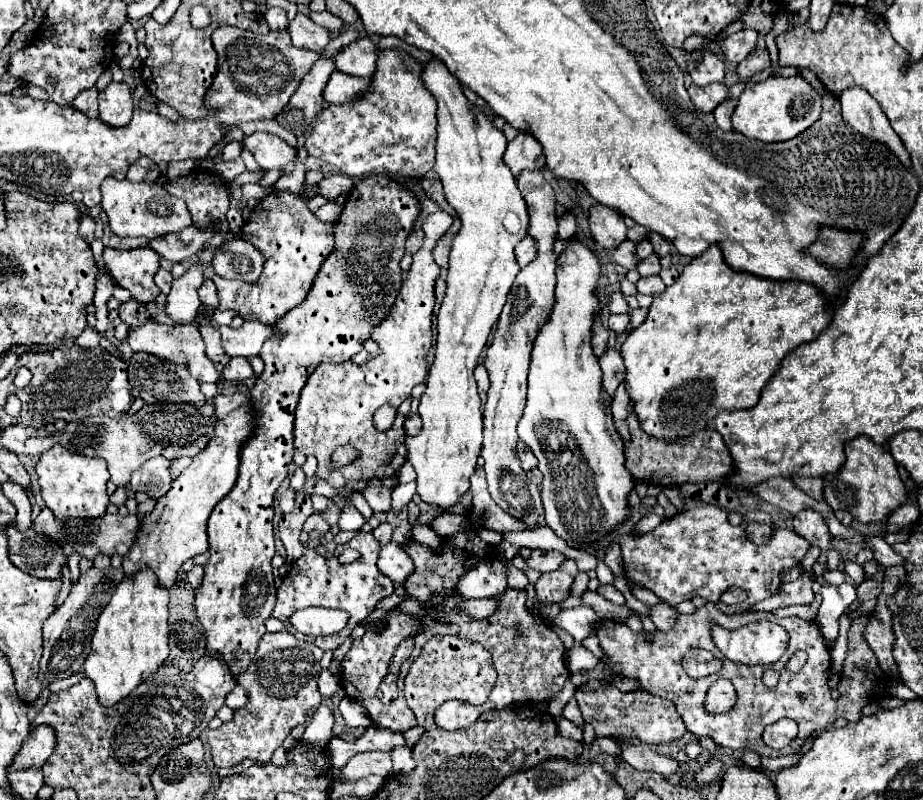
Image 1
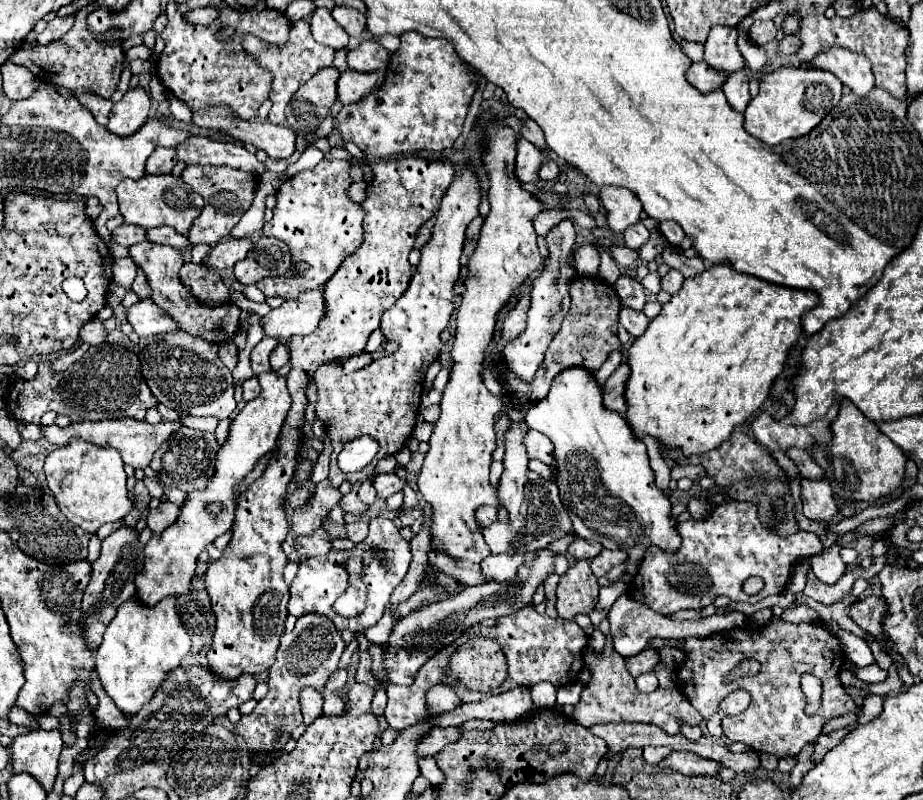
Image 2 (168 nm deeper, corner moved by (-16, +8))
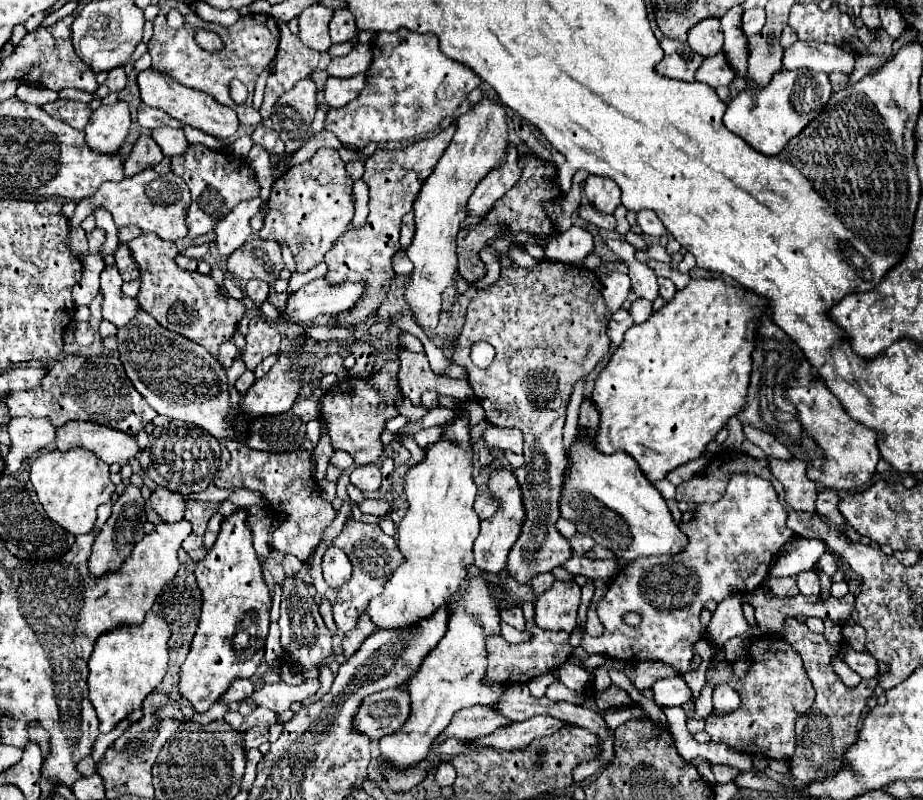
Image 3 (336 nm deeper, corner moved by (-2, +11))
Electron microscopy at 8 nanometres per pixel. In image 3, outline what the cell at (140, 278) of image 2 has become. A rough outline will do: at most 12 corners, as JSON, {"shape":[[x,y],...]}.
{"shape":[[126,244],[118,246],[114,258],[124,282],[140,278],[138,266]]}

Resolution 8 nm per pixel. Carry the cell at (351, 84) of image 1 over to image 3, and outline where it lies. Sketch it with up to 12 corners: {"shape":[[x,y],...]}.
{"shape":[[364,74],[326,80],[324,100],[344,106],[366,86]]}

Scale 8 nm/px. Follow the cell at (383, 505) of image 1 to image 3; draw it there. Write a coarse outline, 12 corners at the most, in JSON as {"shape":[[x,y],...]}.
{"shape":[[358,466],[350,482],[364,494],[380,488],[378,466]]}

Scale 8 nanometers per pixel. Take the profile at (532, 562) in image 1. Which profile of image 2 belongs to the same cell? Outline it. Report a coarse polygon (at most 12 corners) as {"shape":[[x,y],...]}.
{"shape":[[576,539],[568,553],[592,561],[604,547],[596,541]]}

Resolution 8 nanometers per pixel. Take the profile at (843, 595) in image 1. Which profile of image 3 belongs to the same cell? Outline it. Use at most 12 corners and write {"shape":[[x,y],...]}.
{"shape":[[842,646],[844,662],[862,678],[878,672],[878,662],[870,654]]}

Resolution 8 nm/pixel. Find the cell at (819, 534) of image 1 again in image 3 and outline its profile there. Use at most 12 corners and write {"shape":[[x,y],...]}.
{"shape":[[770,458],[792,510],[816,512],[816,484],[802,460]]}

